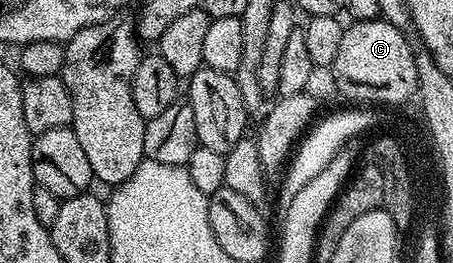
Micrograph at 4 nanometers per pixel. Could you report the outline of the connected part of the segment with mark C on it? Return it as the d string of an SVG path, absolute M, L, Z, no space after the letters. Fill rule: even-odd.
M380 17L350 22L331 68L338 89L361 105L368 99L397 99L401 105L408 104L417 89L417 66L414 48L409 48L405 39L408 39L406 32L395 29L395 25Z

